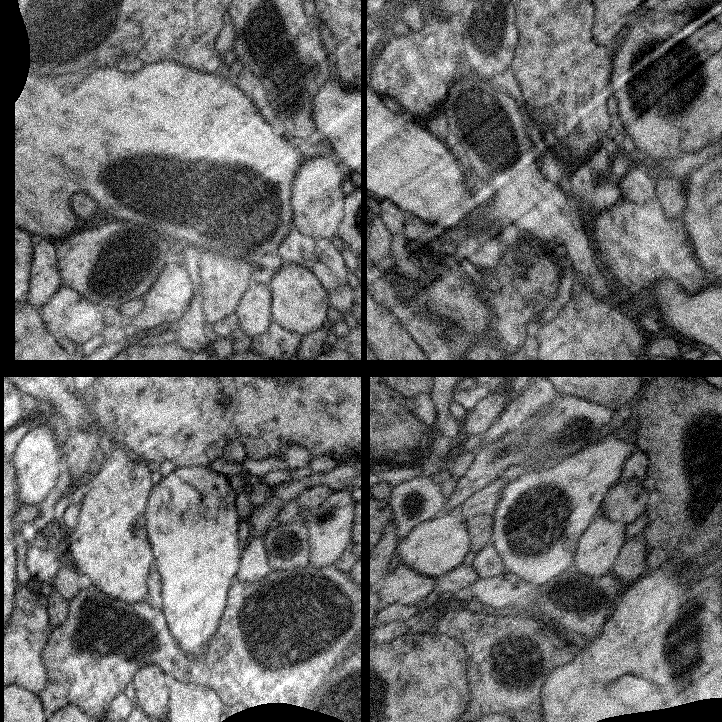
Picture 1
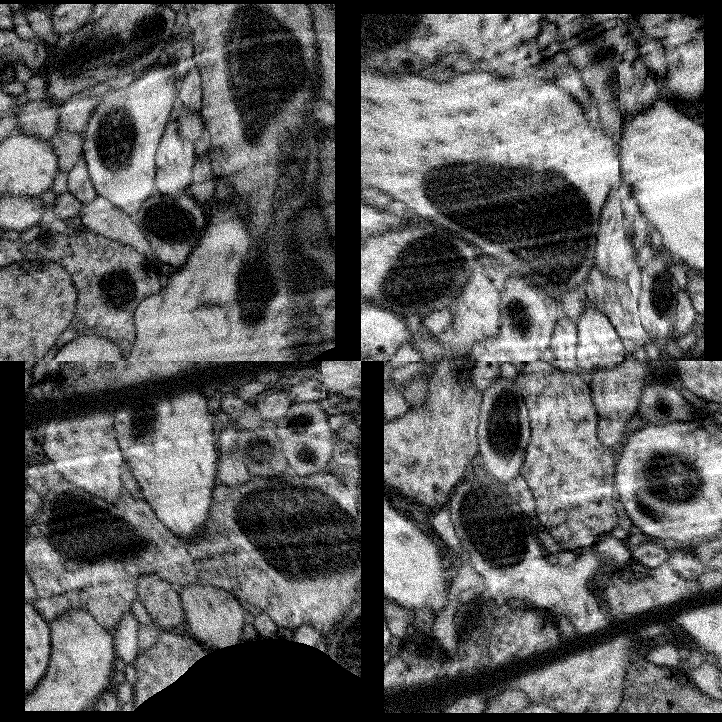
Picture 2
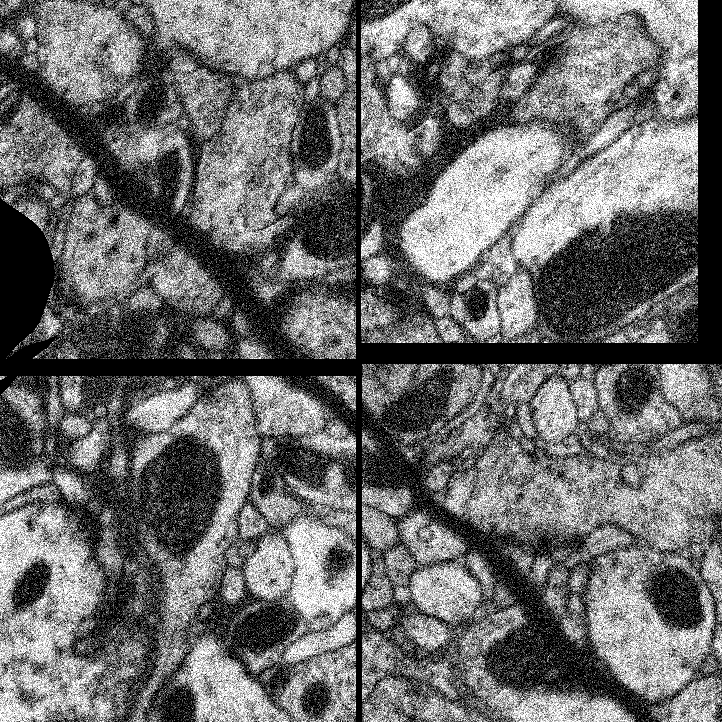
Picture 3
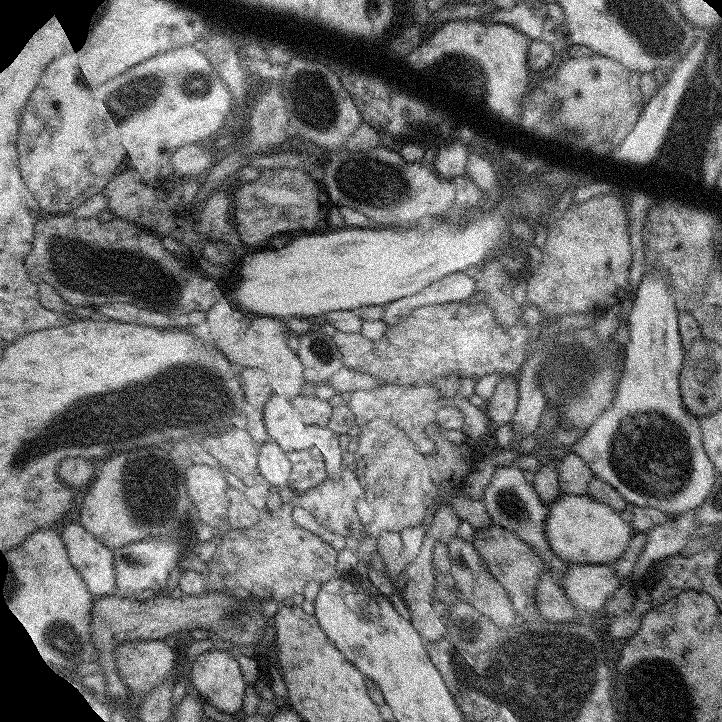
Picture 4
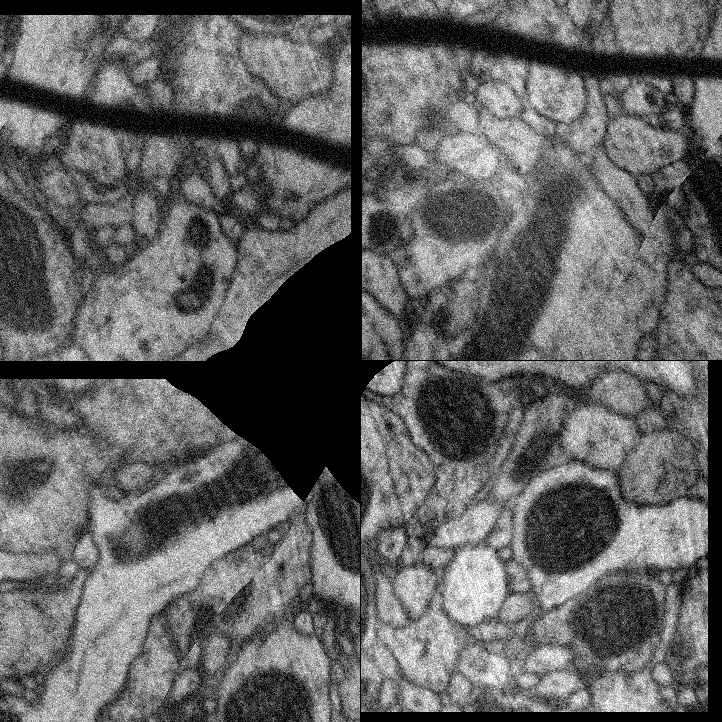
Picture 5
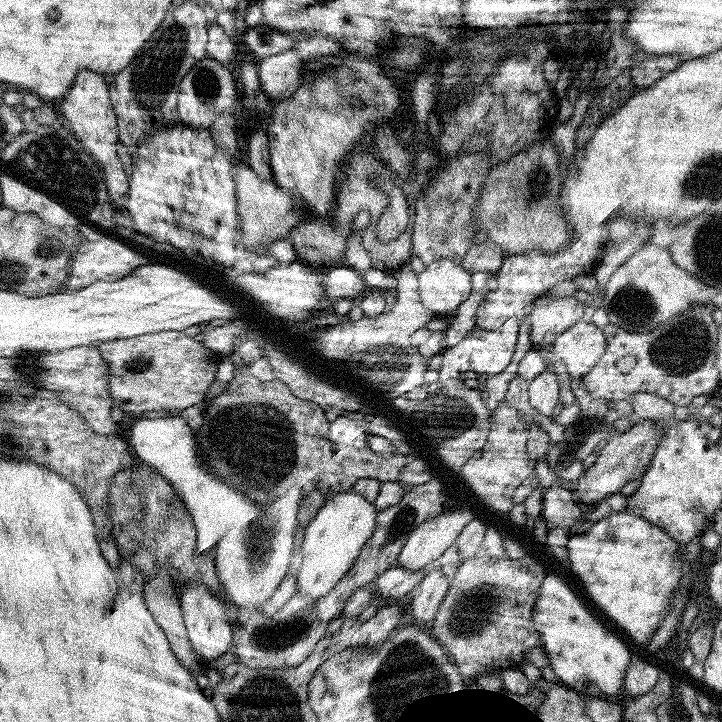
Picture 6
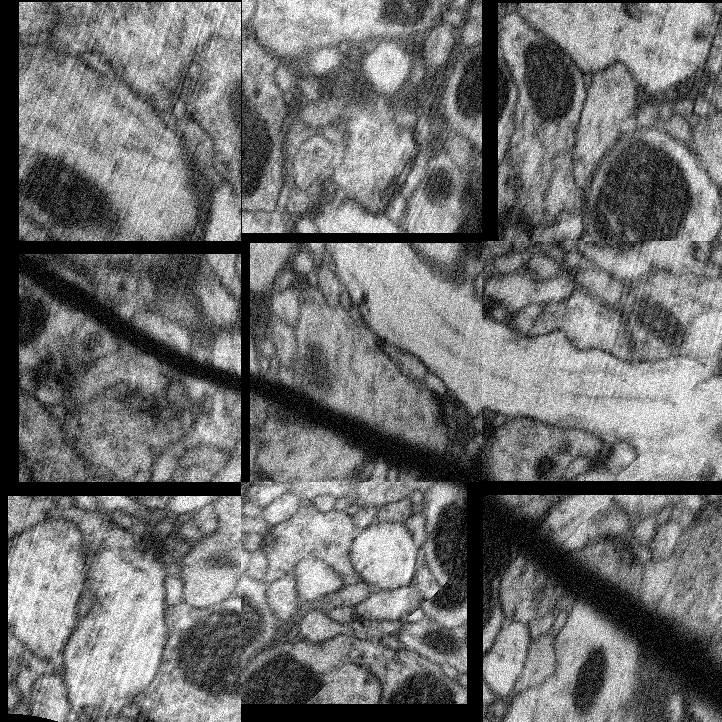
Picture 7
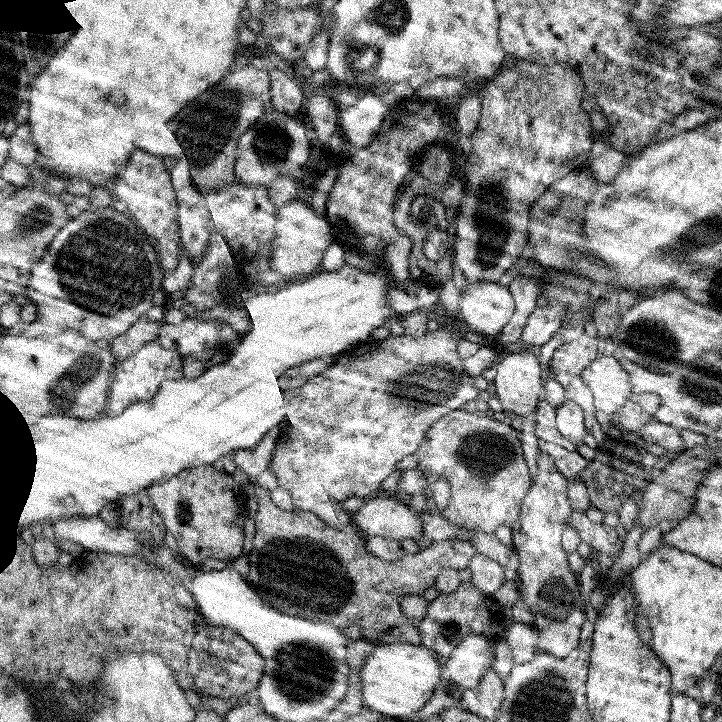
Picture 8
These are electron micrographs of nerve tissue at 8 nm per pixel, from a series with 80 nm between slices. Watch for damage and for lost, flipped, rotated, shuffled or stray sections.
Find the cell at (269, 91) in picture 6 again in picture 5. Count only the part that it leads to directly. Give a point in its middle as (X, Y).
(145, 220)

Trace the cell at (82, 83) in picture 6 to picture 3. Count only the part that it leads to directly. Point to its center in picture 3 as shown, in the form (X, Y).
(207, 95)

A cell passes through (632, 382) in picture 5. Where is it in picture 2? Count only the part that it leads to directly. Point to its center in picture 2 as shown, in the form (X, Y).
(201, 186)

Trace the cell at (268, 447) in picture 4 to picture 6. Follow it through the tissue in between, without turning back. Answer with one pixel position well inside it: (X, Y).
(544, 387)

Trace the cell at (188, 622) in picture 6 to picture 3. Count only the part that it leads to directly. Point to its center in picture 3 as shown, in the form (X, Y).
(270, 569)

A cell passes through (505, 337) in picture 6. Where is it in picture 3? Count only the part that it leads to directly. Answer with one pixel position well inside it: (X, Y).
(553, 409)

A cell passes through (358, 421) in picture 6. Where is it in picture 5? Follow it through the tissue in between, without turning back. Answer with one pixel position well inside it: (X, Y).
(553, 686)

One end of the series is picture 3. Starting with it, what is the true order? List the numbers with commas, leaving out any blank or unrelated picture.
3, 2, 1, 4, 5, 7, 8, 6

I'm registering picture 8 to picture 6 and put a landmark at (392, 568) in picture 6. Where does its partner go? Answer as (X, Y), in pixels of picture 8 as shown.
(463, 707)

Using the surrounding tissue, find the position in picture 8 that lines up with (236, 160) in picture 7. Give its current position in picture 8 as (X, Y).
(523, 213)

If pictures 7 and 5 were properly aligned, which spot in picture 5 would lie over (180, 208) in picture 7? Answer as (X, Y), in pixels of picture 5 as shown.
(599, 219)

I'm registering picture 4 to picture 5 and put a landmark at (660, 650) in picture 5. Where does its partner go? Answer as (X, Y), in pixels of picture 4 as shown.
(554, 318)

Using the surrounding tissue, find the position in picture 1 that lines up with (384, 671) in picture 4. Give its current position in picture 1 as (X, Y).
(183, 572)

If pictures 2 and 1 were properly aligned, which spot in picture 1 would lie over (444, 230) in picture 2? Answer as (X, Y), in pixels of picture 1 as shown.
(128, 227)

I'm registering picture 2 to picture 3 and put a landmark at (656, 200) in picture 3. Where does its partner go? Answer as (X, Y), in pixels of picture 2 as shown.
(495, 153)

